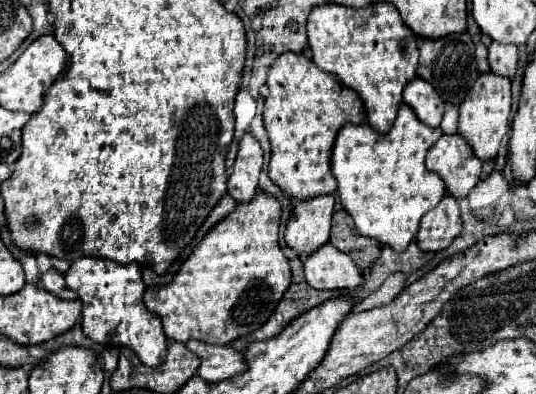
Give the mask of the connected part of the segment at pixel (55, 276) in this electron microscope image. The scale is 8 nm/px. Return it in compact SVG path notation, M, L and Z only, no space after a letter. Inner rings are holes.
M51 268L49 272L43 272L39 274L39 286L45 288L47 292L59 296L59 298L77 298L75 292L71 292L67 286L65 286L65 278L61 272L57 272L55 268Z

